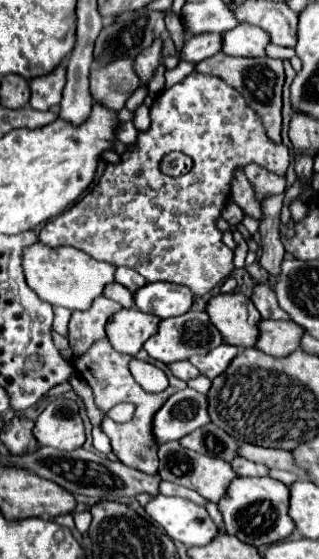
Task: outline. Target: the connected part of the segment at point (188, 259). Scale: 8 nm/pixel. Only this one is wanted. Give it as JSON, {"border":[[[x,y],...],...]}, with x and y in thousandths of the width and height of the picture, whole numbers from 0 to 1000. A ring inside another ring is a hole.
{"border":[[[596,131],[577,145],[533,159],[508,159],[470,191],[470,231],[433,238],[433,252],[401,259],[370,292],[332,292],[313,320],[238,360],[219,374],[157,392],[119,431],[150,442],[219,438],[307,467],[351,470],[364,478],[408,478],[433,485],[458,503],[533,503],[583,510],[608,528],[646,528],[677,510],[702,506],[734,485],[734,449],[696,435],[696,413],[677,406],[683,388],[721,360],[721,327],[740,302],[765,302],[803,292],[846,309],[897,313],[903,263],[840,252],[821,213],[746,174],[740,159],[721,159],[683,138]],[[533,270],[571,270],[602,281],[608,299],[571,317],[520,317],[502,309],[495,292]]]}

